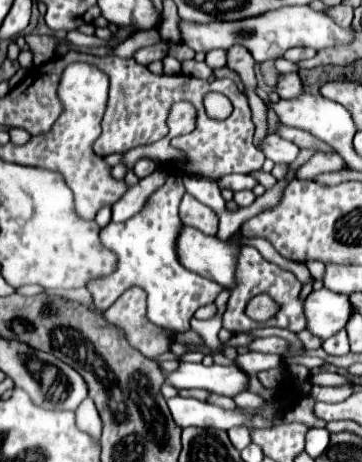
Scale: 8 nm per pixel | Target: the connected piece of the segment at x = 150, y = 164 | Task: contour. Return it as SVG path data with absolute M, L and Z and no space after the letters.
M139 159L139 161L135 163L135 167L133 167L133 173L135 173L139 179L143 179L143 177L151 175L155 169L157 169L157 163L155 163L155 161L151 161L151 159Z

